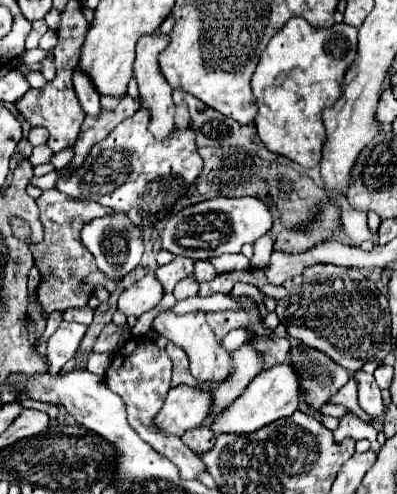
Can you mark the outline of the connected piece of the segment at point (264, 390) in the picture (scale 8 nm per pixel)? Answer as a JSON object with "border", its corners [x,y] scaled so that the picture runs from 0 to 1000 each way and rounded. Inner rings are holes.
{"border":[[[710,733],[695,737],[665,753],[655,753],[630,781],[615,789],[615,798],[589,814],[589,822],[569,826],[569,834],[559,834],[559,846],[549,846],[549,854],[534,858],[534,870],[544,879],[559,874],[579,874],[579,879],[630,879],[645,874],[650,866],[705,850],[705,846],[725,846],[730,838],[741,838],[751,830],[751,818],[761,810],[761,785],[756,785],[756,761],[746,753],[746,745],[730,733]]]}

